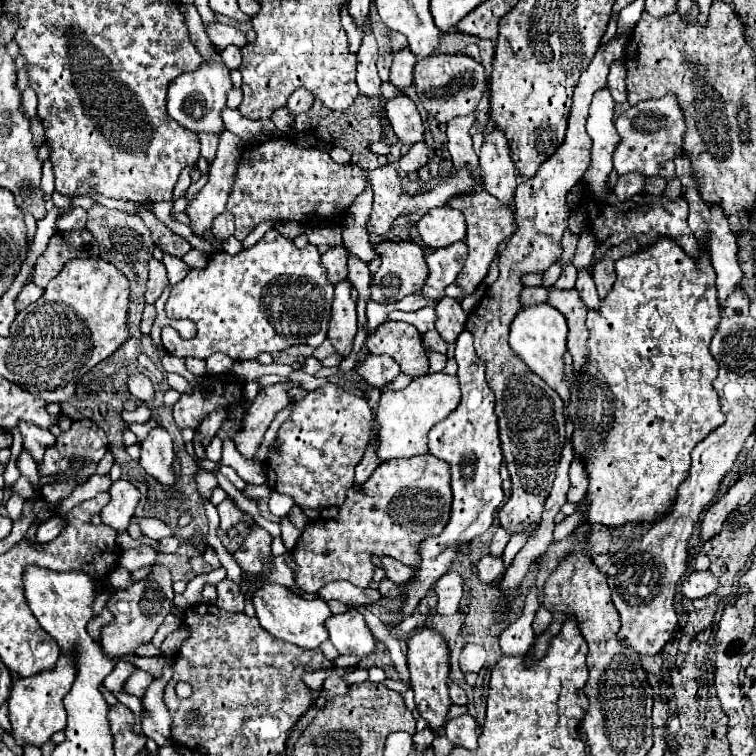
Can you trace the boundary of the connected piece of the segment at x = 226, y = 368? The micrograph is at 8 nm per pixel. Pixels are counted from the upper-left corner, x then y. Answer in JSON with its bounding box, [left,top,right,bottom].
[206,354,234,374]

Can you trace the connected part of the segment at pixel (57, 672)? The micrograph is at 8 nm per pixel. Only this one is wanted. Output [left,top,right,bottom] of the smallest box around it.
[8,652,76,746]

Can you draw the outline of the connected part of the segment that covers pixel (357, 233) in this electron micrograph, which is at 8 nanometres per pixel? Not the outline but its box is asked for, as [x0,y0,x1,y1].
[342,188,376,262]

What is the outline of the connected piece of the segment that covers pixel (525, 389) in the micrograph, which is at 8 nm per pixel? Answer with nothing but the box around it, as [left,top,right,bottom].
[466,32,630,536]

